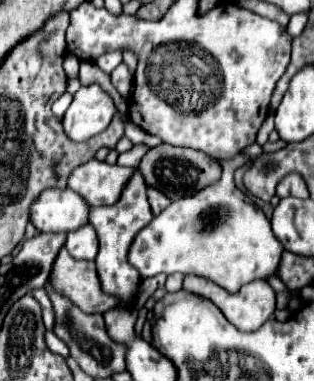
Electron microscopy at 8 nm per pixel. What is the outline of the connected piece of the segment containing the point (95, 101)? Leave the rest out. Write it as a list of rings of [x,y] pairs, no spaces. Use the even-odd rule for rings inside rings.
[[[100,85],[80,87],[74,93],[74,101],[62,119],[64,133],[72,141],[86,141],[102,133],[112,121],[114,113],[116,107]]]

